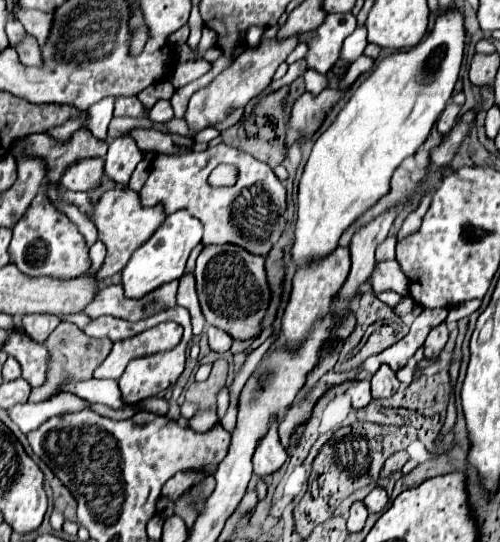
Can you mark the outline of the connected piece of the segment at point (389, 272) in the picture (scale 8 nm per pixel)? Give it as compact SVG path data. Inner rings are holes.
M395 260L377 262L375 264L375 272L371 274L369 284L371 284L371 288L375 292L393 290L393 292L397 292L401 296L407 296L409 294L407 278L405 278L405 274L401 272L401 268L399 268L399 264Z

